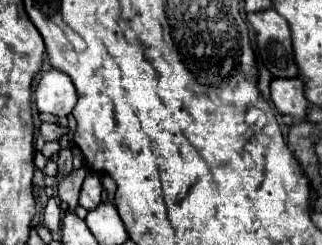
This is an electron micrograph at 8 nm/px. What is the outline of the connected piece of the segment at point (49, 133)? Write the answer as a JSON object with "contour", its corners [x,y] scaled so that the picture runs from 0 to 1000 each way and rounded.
{"contour":[[[134,498],[134,506],[127,506],[127,547],[134,547],[134,563],[140,563],[146,580],[158,580],[158,571],[189,571],[189,555],[202,547],[202,522],[189,522],[189,514],[177,514],[177,506],[158,506],[158,498]]]}

